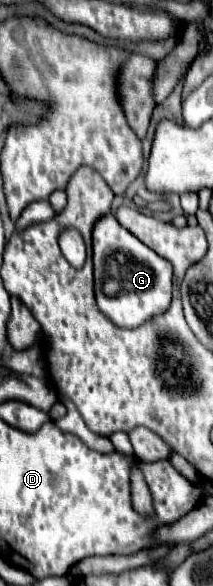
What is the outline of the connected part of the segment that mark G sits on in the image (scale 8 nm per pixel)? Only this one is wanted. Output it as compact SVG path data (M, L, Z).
M113 214L103 216L93 228L93 266L95 302L119 328L137 328L149 316L163 314L171 304L171 264L127 232Z

